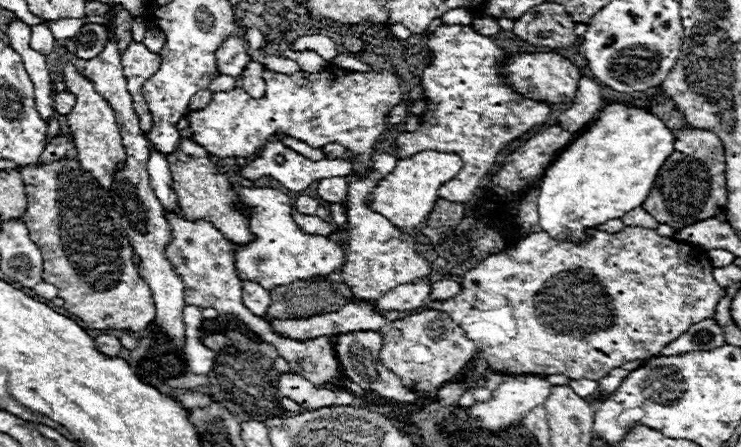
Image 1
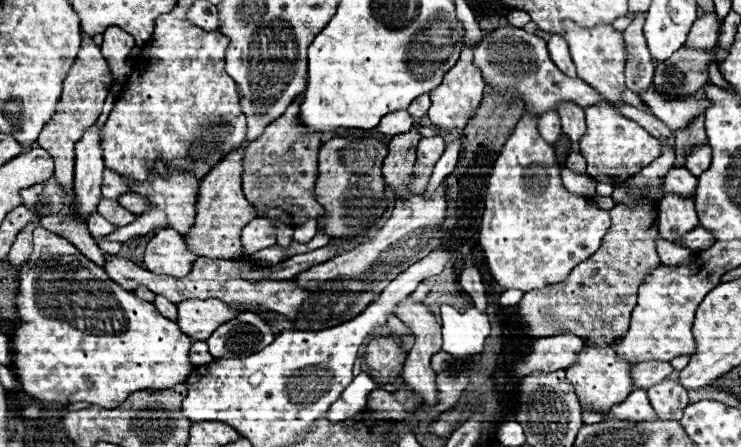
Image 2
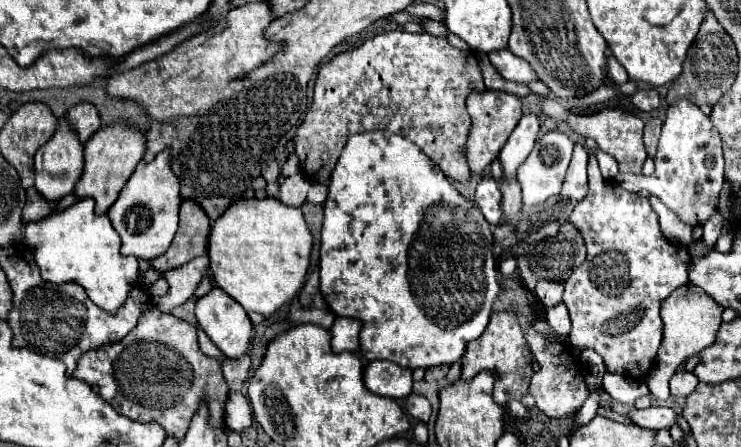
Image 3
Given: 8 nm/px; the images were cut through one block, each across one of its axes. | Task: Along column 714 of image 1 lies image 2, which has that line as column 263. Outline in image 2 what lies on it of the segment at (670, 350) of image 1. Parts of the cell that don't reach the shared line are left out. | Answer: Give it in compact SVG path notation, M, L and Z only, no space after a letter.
M242 312L234 320L218 326L206 344L214 358L244 358L256 354L272 342L270 326L254 312Z

